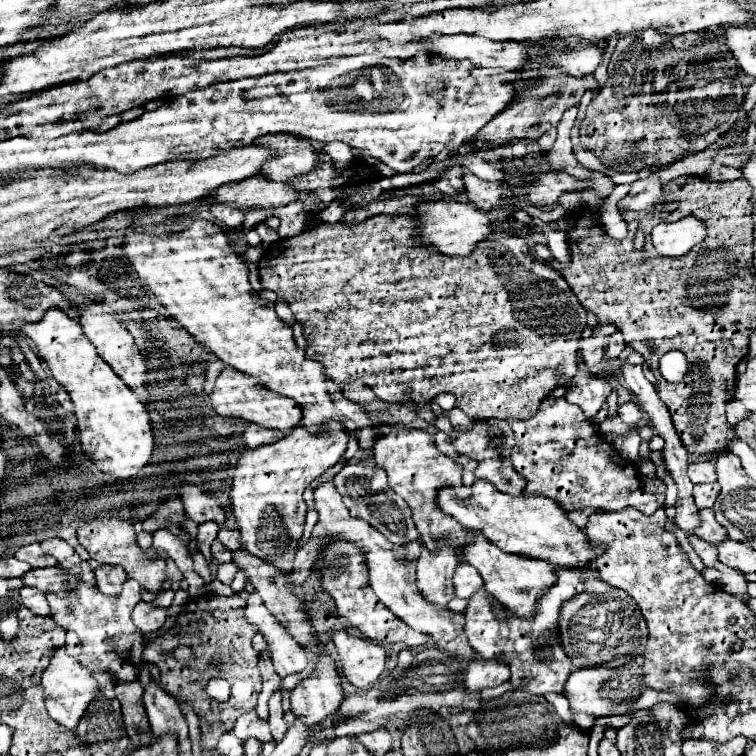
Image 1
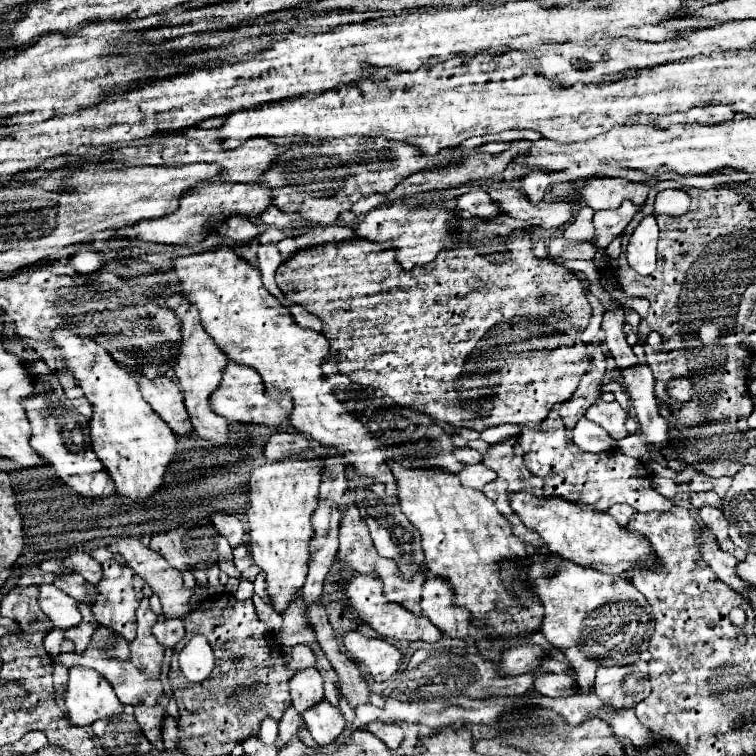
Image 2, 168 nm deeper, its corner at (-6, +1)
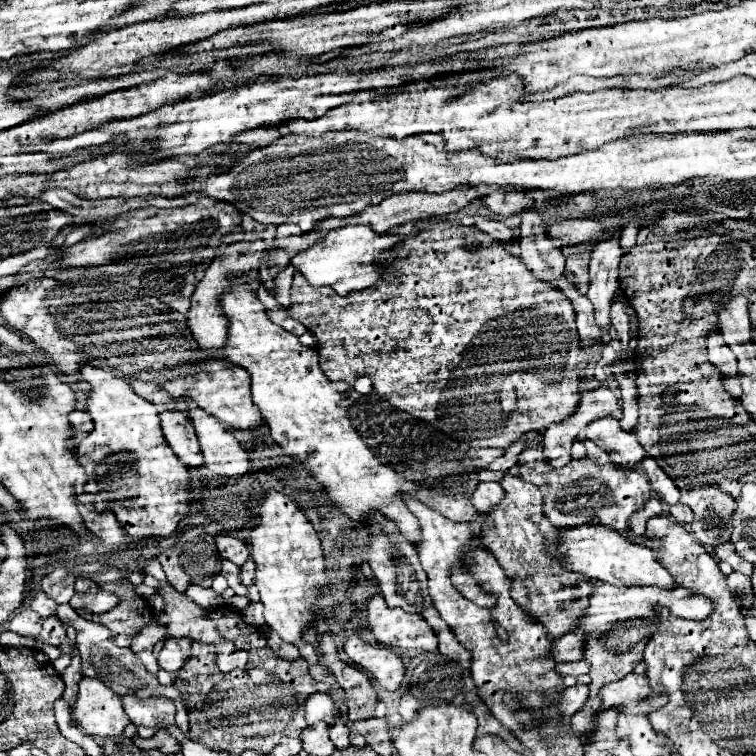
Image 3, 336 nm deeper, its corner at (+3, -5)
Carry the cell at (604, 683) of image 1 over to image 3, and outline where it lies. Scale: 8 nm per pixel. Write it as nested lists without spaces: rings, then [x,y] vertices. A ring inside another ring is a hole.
[[[630,673],[620,681],[604,685],[600,689],[600,701],[604,709],[618,709],[626,715],[650,713],[666,703],[664,695],[654,695],[650,691],[646,675]]]

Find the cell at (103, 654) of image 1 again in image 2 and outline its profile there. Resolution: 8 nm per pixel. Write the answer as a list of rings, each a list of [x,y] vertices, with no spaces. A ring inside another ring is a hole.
[[[141,599],[141,605],[137,609],[137,637],[131,641],[131,659],[129,661],[117,661],[117,659],[103,659],[101,653],[105,651],[103,645],[107,645],[113,637],[113,631],[107,627],[99,627],[95,629],[89,649],[83,655],[77,653],[60,653],[56,657],[61,665],[65,665],[67,669],[81,665],[81,667],[91,667],[95,671],[99,671],[101,675],[107,677],[107,681],[113,685],[119,701],[123,705],[155,705],[159,701],[159,697],[163,695],[163,685],[159,681],[159,673],[161,673],[161,661],[163,661],[163,645],[159,645],[159,641],[153,637],[151,633],[151,625],[157,621],[157,615],[151,611],[149,607],[149,599]]]

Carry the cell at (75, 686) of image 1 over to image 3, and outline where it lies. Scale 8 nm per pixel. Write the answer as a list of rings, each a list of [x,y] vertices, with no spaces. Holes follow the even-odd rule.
[[[94,677],[80,679],[70,715],[82,733],[100,737],[116,737],[130,723],[118,695]]]

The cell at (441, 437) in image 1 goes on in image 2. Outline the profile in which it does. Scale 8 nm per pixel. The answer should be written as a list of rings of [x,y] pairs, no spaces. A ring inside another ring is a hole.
[[[457,449],[455,455],[457,455],[459,461],[463,461],[463,463],[467,463],[467,465],[483,463],[483,455],[481,455],[479,451],[475,451],[475,449]]]

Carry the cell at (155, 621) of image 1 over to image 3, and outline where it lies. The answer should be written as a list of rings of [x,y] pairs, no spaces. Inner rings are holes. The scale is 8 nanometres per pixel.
[[[170,637],[164,641],[162,651],[158,653],[158,665],[166,671],[176,673],[188,657],[190,657],[190,639]]]

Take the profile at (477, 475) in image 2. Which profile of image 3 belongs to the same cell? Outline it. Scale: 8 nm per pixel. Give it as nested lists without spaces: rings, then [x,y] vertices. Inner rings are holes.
[[[478,483],[478,487],[474,489],[470,503],[480,511],[488,511],[488,507],[492,507],[494,503],[498,503],[498,499],[502,499],[502,489],[500,483]]]

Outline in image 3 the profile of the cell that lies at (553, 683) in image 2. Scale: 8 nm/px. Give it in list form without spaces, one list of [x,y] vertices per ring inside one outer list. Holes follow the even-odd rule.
[[[574,685],[574,687],[568,687],[562,695],[558,695],[554,707],[562,715],[574,715],[576,711],[582,709],[586,699],[588,699],[588,685]]]

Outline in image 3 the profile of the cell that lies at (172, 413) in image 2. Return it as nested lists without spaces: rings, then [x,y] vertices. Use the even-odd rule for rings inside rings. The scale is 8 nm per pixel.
[[[162,411],[160,423],[166,441],[178,459],[188,467],[202,465],[202,453],[188,415],[184,411]]]

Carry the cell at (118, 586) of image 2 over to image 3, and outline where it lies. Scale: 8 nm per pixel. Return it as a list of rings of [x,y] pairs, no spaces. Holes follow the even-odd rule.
[[[128,577],[110,583],[98,583],[98,589],[118,595],[118,605],[100,615],[84,615],[84,619],[108,627],[114,643],[118,647],[128,647],[134,631],[152,621],[152,607],[134,591],[134,585]]]

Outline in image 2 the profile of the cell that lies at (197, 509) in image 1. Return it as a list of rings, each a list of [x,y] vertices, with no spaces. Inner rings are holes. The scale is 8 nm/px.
[[[217,513],[211,521],[213,521],[215,529],[219,531],[219,535],[223,535],[229,541],[231,547],[243,545],[243,541],[245,541],[245,529],[243,529],[243,523],[239,521],[237,515]]]

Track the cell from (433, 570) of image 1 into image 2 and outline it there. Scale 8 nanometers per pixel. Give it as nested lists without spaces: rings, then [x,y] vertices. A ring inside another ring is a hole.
[[[429,577],[421,591],[421,609],[445,635],[453,639],[467,639],[469,613],[465,609],[453,607],[453,591],[449,583],[441,577]]]

